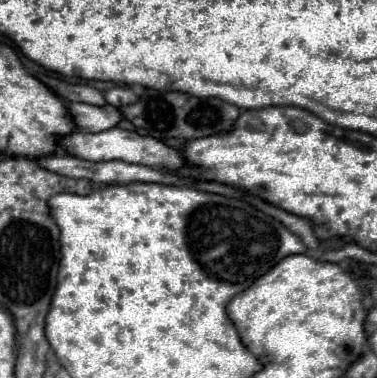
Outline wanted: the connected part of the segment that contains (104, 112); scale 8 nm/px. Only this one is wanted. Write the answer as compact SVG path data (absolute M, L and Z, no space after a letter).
M69 103L71 115L75 119L77 129L81 131L107 131L109 127L117 127L119 121L123 119L121 111L113 105L89 105L89 103Z

